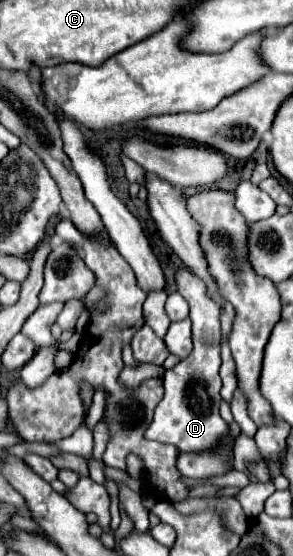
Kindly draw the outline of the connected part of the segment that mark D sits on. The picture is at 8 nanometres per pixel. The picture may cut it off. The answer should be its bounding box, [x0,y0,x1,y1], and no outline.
[146,269,228,451]

